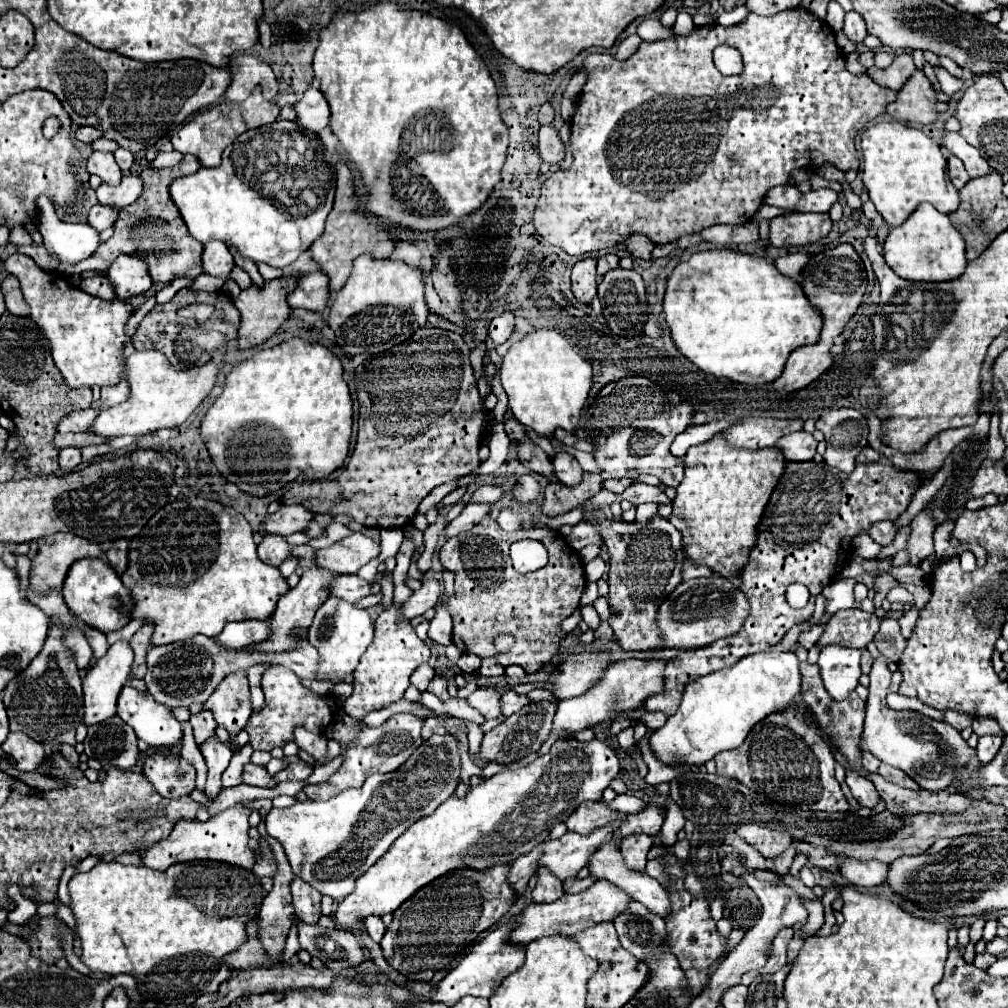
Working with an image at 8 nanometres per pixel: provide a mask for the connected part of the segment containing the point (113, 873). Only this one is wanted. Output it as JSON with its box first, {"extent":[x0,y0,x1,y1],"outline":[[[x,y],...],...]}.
{"extent":[69,861,265,1005],"outline":[[[191,861],[175,863],[167,871],[97,863],[91,871],[77,873],[69,881],[69,895],[75,933],[81,941],[81,961],[91,971],[107,975],[127,973],[137,981],[139,995],[153,997],[155,993],[157,1001],[189,1005],[203,993],[215,993],[229,979],[223,955],[235,951],[245,941],[245,921],[259,913],[265,891],[253,871],[219,861]]]}

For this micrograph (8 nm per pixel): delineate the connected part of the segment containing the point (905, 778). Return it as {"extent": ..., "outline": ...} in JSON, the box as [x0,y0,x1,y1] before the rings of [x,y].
{"extent":[877,763,919,789],"outline":[[[883,763],[883,765],[879,765],[877,773],[883,779],[887,779],[887,781],[891,781],[895,785],[901,785],[901,787],[907,787],[907,789],[919,789],[919,785],[909,775],[905,775],[901,769],[897,769],[897,767],[891,767],[891,765],[885,765]]]}

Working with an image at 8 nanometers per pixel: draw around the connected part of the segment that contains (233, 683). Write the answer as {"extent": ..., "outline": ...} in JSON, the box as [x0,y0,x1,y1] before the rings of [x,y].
{"extent":[205,671,251,743],"outline":[[[245,671],[227,675],[221,681],[221,685],[213,691],[205,707],[213,711],[216,723],[229,731],[233,743],[233,739],[247,725],[251,716],[249,685],[247,685]]]}

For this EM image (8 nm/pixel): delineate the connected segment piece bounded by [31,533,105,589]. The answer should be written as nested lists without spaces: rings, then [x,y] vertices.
[[[55,533],[39,541],[39,553],[31,565],[33,589],[61,587],[69,567],[83,557],[105,557],[95,541],[73,533]]]

